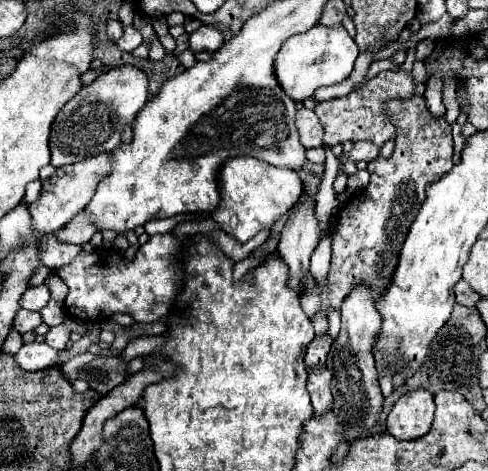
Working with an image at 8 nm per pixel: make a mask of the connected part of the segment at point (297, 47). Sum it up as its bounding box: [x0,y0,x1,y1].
[273,24,359,102]

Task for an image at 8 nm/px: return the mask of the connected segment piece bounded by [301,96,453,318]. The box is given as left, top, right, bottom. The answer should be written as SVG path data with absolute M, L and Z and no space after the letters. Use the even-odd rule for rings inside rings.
M413 96L409 100L389 100L385 104L385 112L389 114L391 122L397 128L395 138L395 150L389 158L375 158L369 162L367 170L371 174L371 182L361 194L352 198L351 204L346 203L339 208L337 220L331 226L331 238L333 238L333 258L331 258L331 270L329 270L329 282L321 290L319 286L313 286L311 290L303 290L301 294L301 306L303 312L311 318L319 310L327 312L329 308L341 308L341 300L345 300L345 294L351 292L351 288L357 282L365 282L371 288L373 298L377 300L381 292L387 288L399 260L401 240L405 240L409 232L409 224L413 224L421 204L425 202L425 188L433 184L433 180L439 180L453 168L453 138L451 138L451 124L441 116L433 116L425 104L423 96Z

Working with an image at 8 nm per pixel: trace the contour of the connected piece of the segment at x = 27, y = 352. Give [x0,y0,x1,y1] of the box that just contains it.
[15,342,59,371]

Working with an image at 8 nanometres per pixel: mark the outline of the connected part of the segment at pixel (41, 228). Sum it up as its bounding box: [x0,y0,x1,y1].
[29,154,111,238]

